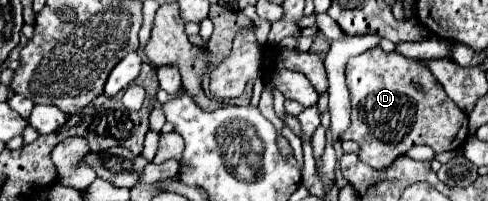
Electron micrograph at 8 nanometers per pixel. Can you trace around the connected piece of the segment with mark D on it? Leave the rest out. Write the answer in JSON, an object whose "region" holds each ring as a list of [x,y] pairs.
{"region":[[[381,47],[369,49],[347,61],[347,89],[351,93],[351,125],[341,135],[341,141],[357,141],[361,145],[361,161],[373,169],[389,165],[395,157],[407,153],[413,145],[429,145],[435,153],[459,149],[467,137],[467,115],[445,95],[439,81],[417,59],[407,59],[397,51],[385,53]]]}

